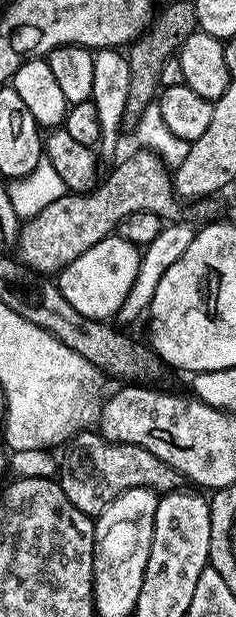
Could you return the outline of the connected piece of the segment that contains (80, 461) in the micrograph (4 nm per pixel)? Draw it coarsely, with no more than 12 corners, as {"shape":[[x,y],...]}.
{"shape":[[83,429],[65,443],[56,480],[80,512],[116,496],[161,496],[184,475],[148,448]]}

